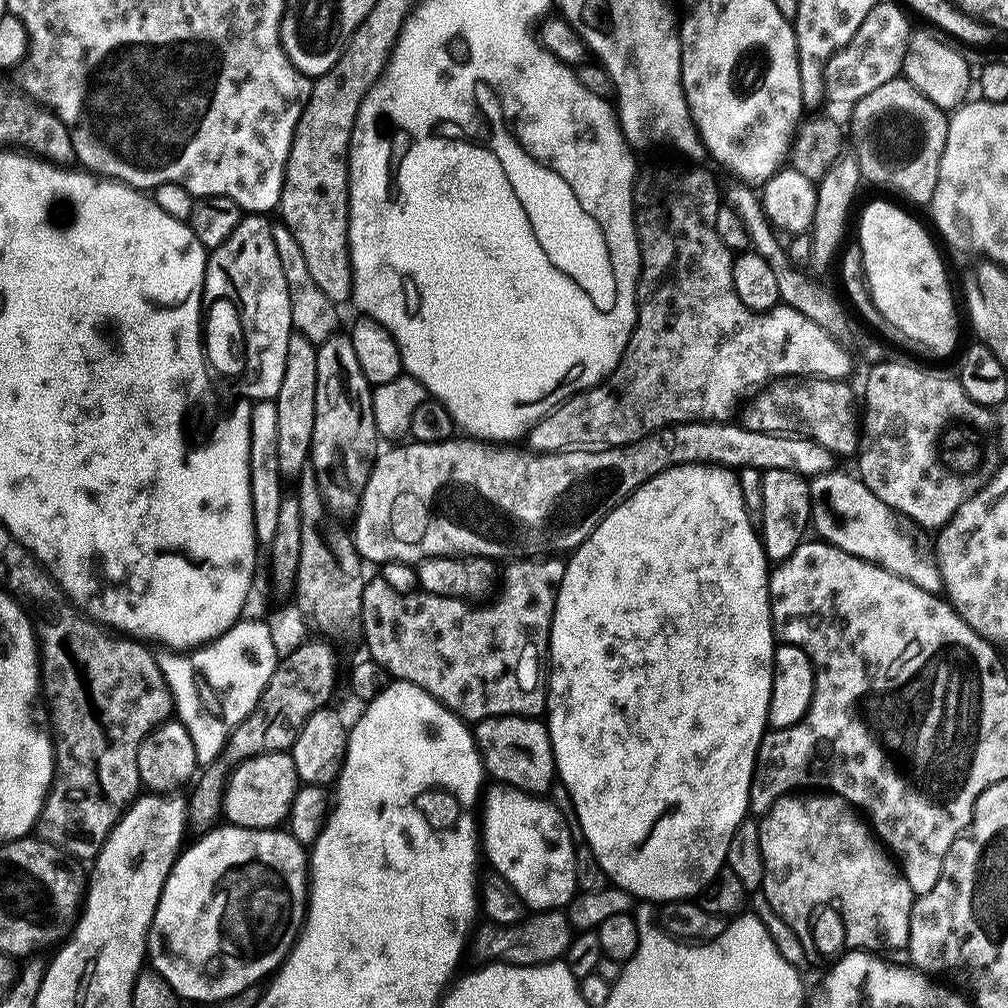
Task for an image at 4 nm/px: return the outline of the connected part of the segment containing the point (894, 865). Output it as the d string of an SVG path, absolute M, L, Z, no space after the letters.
M789 794L779 796L771 804L767 812L759 817L760 845L762 846L762 862L764 863L764 882L762 893L768 904L784 919L784 924L800 939L800 944L808 952L817 952L820 956L832 956L845 950L880 950L876 948L908 947L908 931L910 930L910 914L914 903L914 893L910 890L910 882L906 882L899 863L886 851L885 845L874 835L873 829L863 819L856 820L858 812L847 800L835 794Z

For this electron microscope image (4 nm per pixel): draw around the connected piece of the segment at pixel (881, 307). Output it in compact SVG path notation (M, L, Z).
M876 200L864 208L860 216L860 249L858 255L864 265L864 276L868 290L872 294L874 306L886 318L886 322L894 322L902 334L910 334L921 349L929 348L940 356L955 353L956 339L960 336L960 328L956 325L956 304L952 301L952 288L948 285L948 272L944 269L944 260L936 249L928 232L908 212L887 204L884 200Z

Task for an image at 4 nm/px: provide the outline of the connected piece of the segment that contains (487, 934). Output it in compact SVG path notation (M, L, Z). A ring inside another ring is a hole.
M540 910L529 915L523 922L515 924L493 924L484 922L480 929L470 936L470 952L480 959L480 962L500 962L506 964L551 964L559 961L565 955L574 939L574 930L568 923L568 917L560 910Z

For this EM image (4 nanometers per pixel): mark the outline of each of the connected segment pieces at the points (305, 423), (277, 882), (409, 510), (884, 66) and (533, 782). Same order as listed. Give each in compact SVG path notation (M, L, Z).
M293 334L286 346L286 374L274 401L278 414L278 470L281 477L299 477L309 463L314 438L314 402L318 394L317 345L302 335Z
M236 824L213 826L203 833L201 840L185 847L176 857L170 874L164 880L164 888L160 891L160 901L152 919L152 931L148 933L148 951L151 967L172 989L180 995L181 1001L188 1000L224 1000L227 996L236 996L247 990L251 984L259 982L263 976L271 977L284 963L288 953L296 945L296 938L304 926L304 917L308 910L308 894L310 891L310 856L305 845L292 836L288 830L273 830L271 828L239 828Z
M707 419L690 420L687 424L669 424L666 428L660 428L657 432L651 432L641 440L635 440L632 444L619 446L600 446L593 450L588 446L581 446L562 452L535 452L523 450L519 452L516 446L501 446L496 442L488 442L475 438L453 438L443 440L437 444L417 444L415 442L400 442L377 455L372 464L372 473L364 487L364 493L360 499L360 506L356 510L354 523L356 523L355 551L359 552L365 561L373 560L376 566L390 562L391 560L407 560L419 562L428 560L432 556L455 556L457 558L480 558L476 556L493 556L496 560L503 562L515 562L517 560L538 560L551 557L553 554L568 554L575 550L587 536L596 529L614 509L630 496L638 486L642 486L650 478L654 478L659 472L668 468L676 468L680 464L715 464L733 470L742 468L758 468L767 470L790 470L797 472L802 477L811 478L821 476L833 471L837 467L837 457L826 446L822 446L813 440L807 440L805 436L793 436L791 434L777 434L775 432L755 432L740 427L739 423L716 424L720 422L709 422Z
M878 2L874 10L866 14L866 22L858 26L858 34L854 34L854 38L842 51L832 56L824 72L824 92L827 101L830 104L832 102L834 111L847 113L852 105L866 98L870 90L878 90L878 86L901 75L910 51L908 20L904 17L905 9L901 8L896 4Z
M491 716L477 720L474 724L474 748L478 753L482 768L493 777L493 781L506 784L509 788L521 788L523 792L544 794L551 789L556 775L556 759L552 753L552 739L548 736L548 726L543 719L531 716Z

